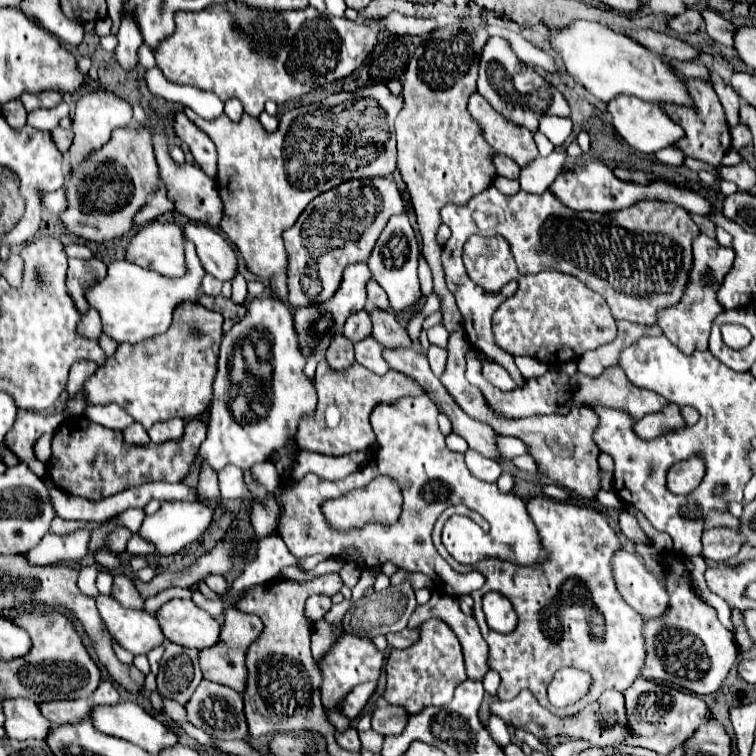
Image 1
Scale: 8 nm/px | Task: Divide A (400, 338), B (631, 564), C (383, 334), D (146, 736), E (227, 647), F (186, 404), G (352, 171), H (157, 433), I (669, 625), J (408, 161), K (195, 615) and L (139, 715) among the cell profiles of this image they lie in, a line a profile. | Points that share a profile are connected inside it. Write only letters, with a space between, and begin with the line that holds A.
A C
B
D L
E
F
G
H
I
J
K

